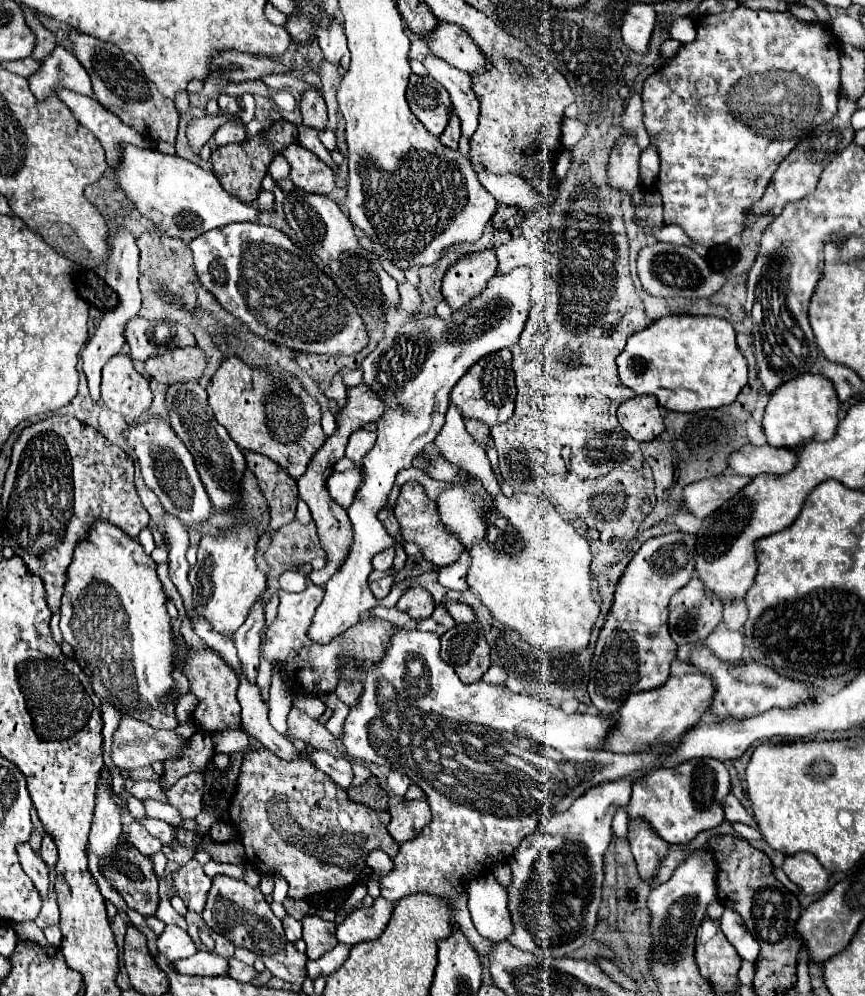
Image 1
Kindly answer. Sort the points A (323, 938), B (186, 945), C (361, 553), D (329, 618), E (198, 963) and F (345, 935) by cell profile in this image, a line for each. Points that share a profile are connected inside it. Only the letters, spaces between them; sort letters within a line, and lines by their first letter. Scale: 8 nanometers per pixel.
A
B
C D
E
F

